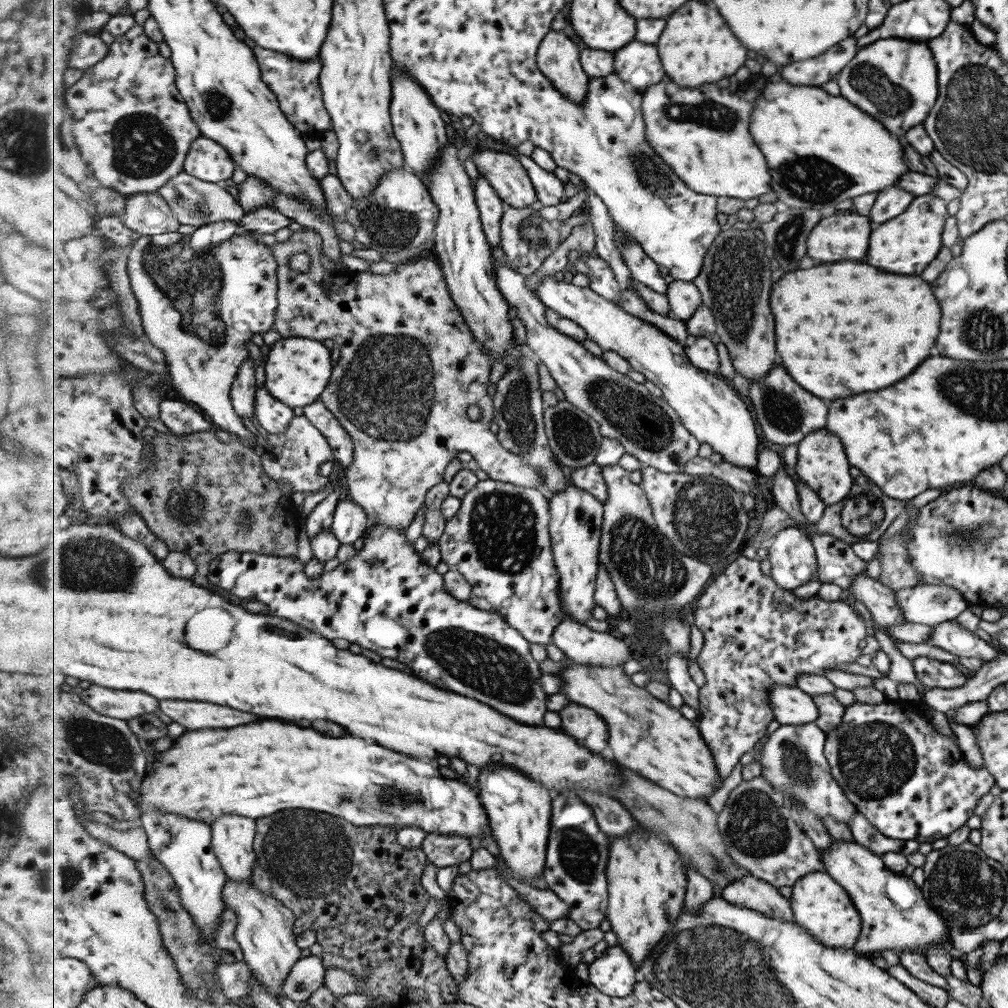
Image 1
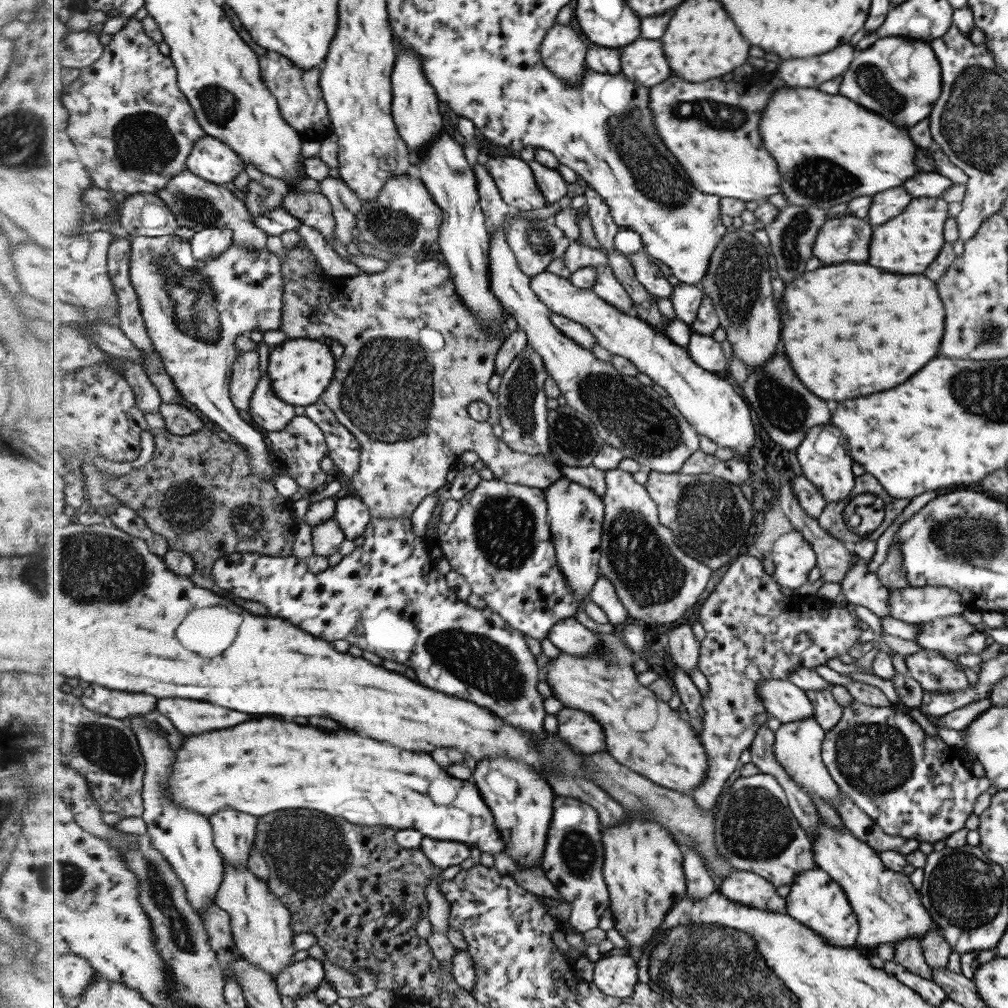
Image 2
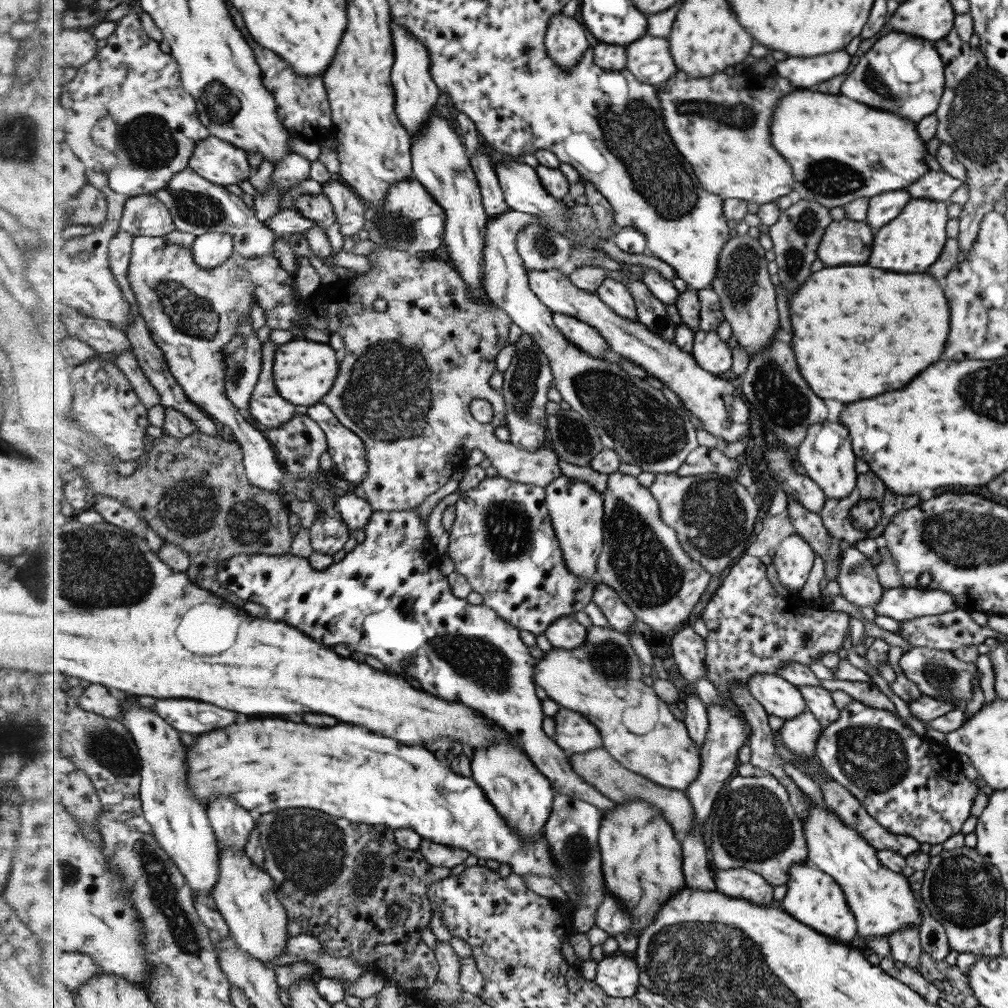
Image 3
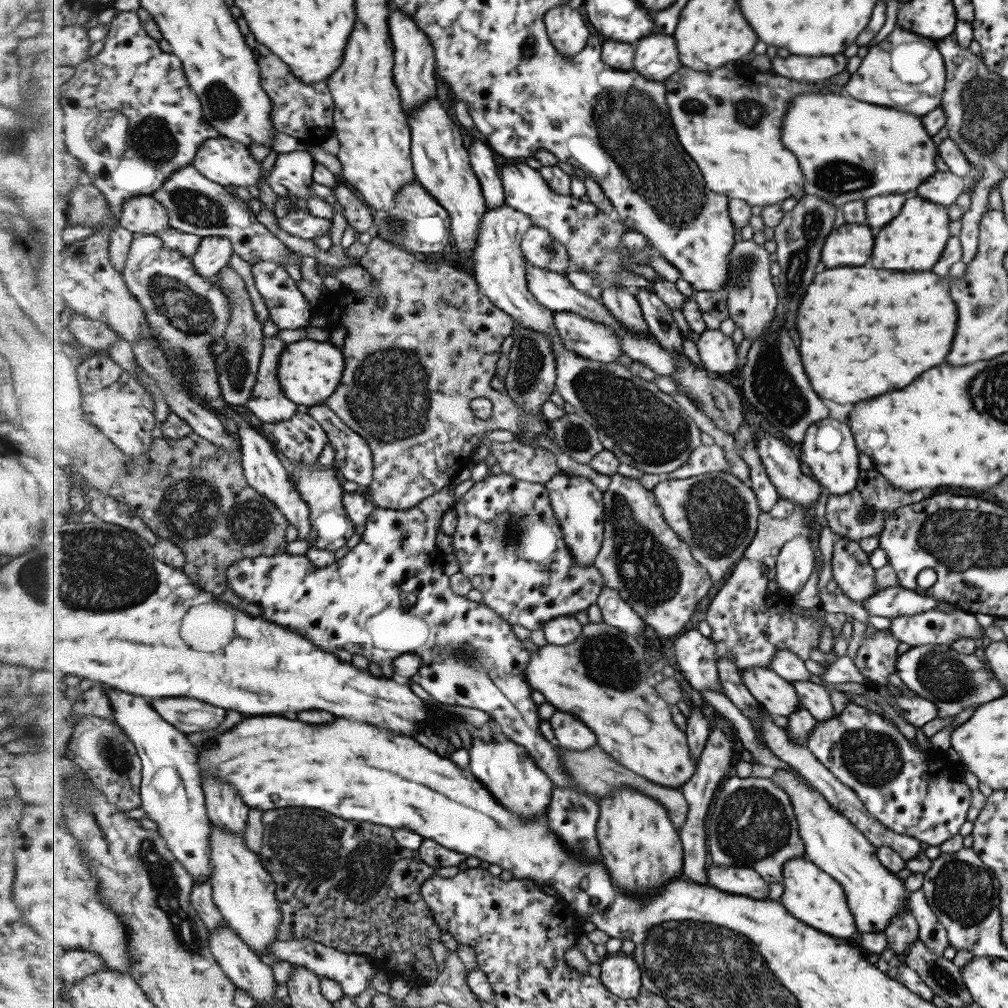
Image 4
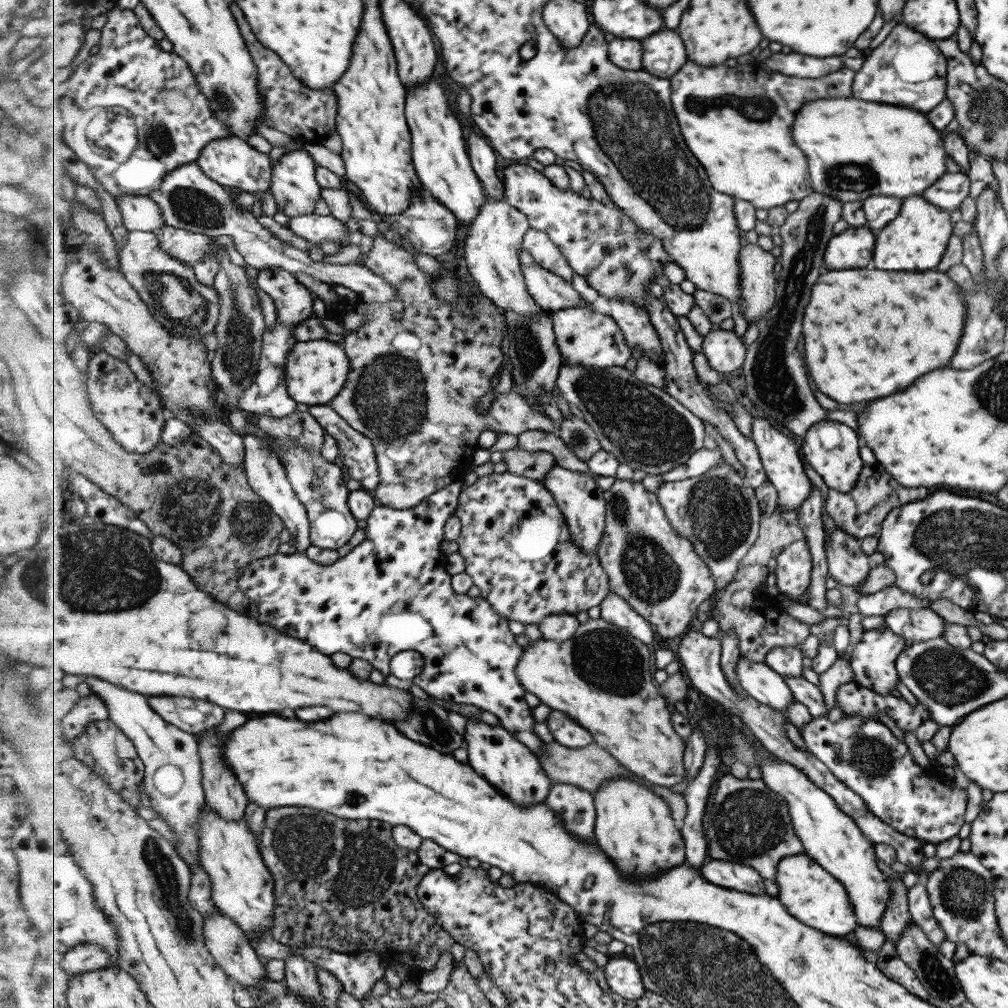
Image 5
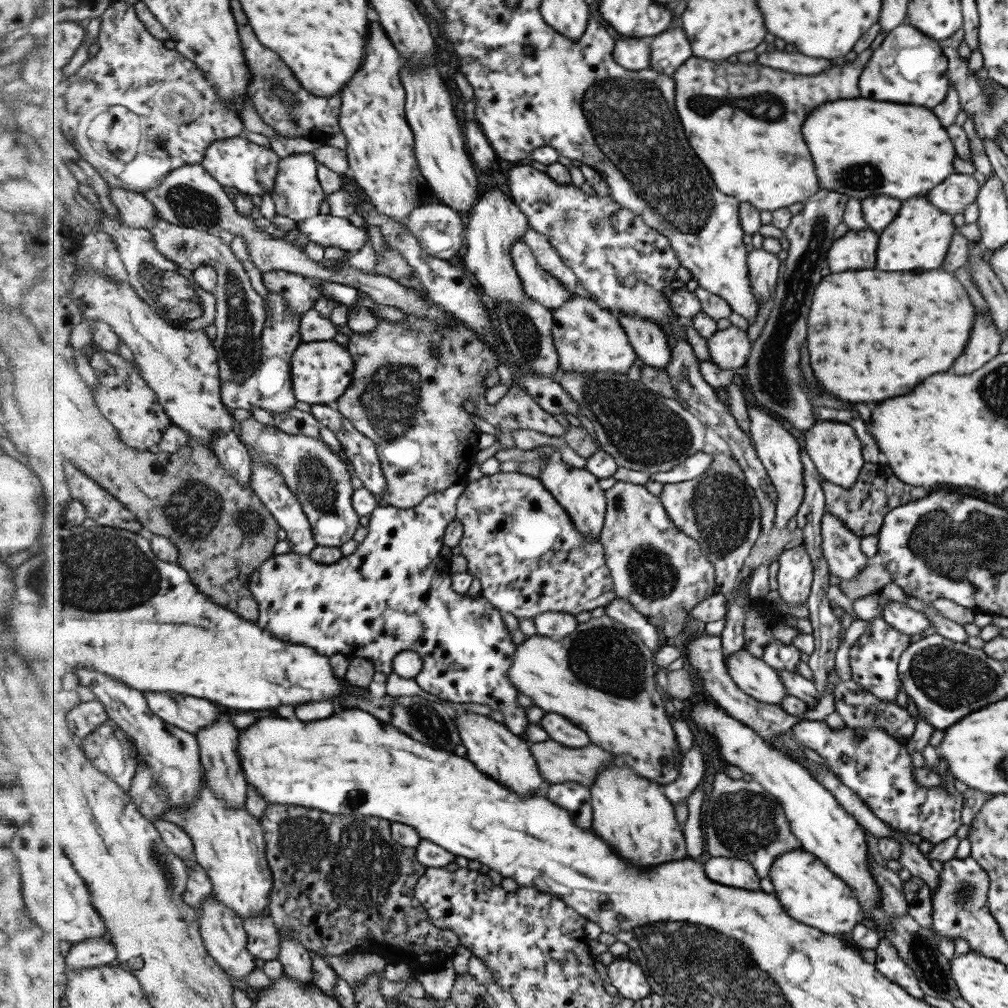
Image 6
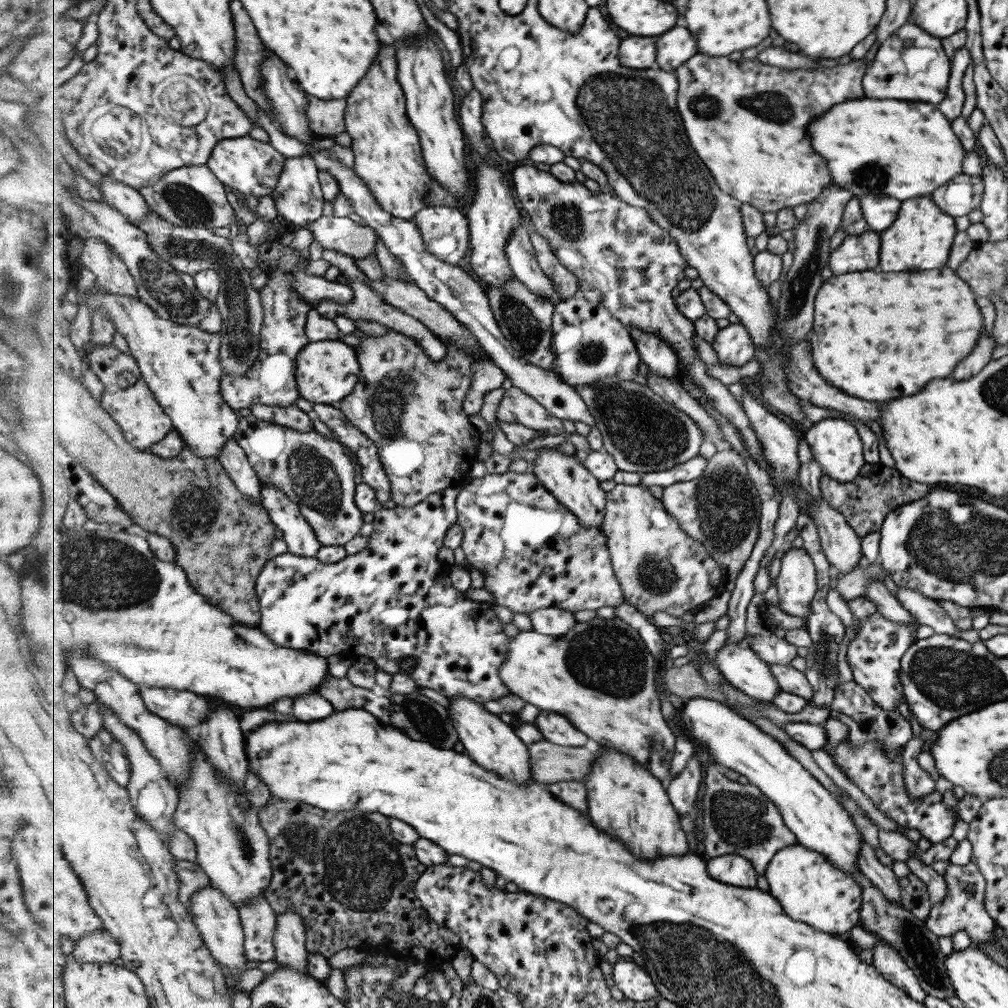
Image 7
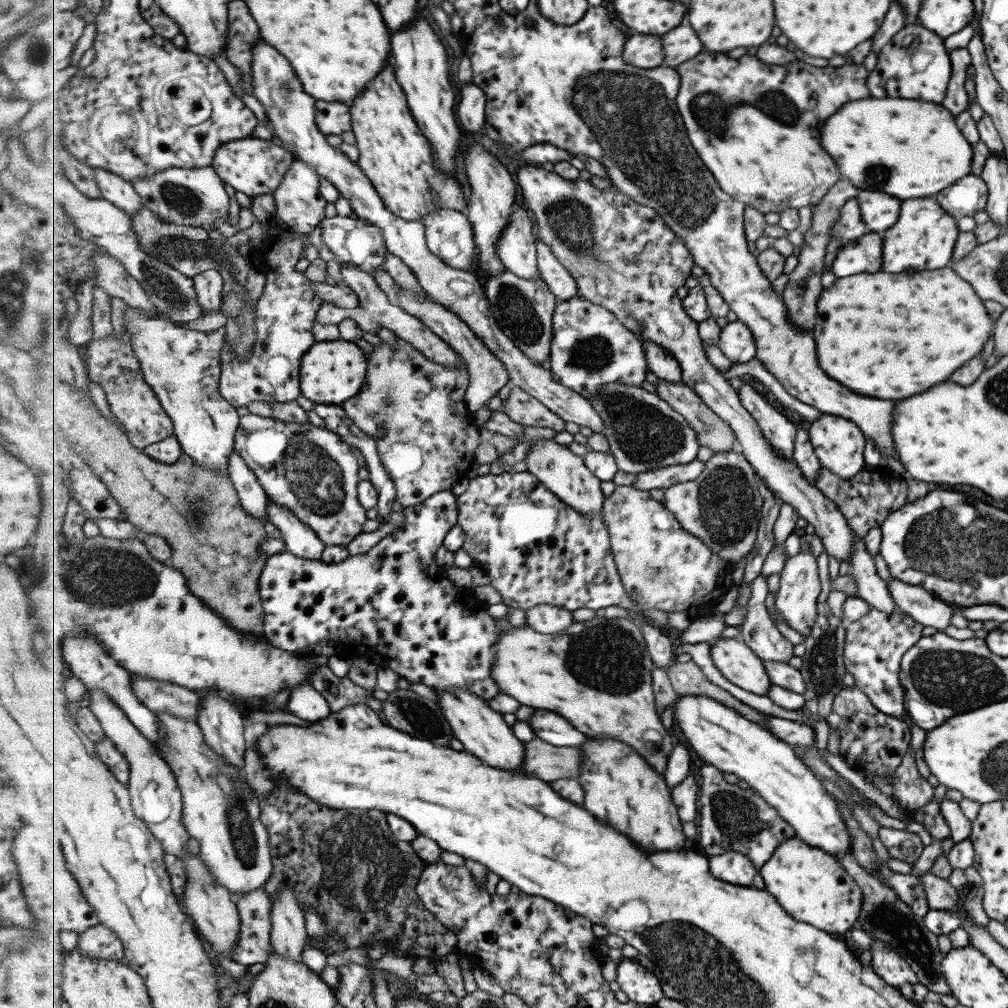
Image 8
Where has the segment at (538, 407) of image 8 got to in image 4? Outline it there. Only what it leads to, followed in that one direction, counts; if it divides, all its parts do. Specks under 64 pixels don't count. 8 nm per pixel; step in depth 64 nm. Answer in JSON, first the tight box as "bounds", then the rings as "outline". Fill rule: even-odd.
{"bounds":[313,236,561,511],"outline":[[[372,236],[366,248],[366,252],[359,257],[359,265],[373,275],[376,287],[373,290],[363,289],[360,291],[340,289],[332,292],[332,297],[327,297],[326,294],[323,298],[320,298],[319,304],[314,306],[313,314],[320,315],[322,318],[330,321],[333,328],[340,327],[346,329],[347,335],[344,340],[343,353],[347,360],[347,370],[343,373],[337,392],[329,398],[325,405],[331,407],[333,412],[336,412],[345,424],[348,424],[355,432],[365,438],[372,447],[375,475],[373,482],[366,488],[366,492],[371,496],[372,501],[376,504],[376,508],[402,511],[422,504],[426,498],[450,486],[452,480],[467,467],[471,468],[473,466],[471,458],[475,448],[479,448],[479,446],[488,446],[502,473],[514,476],[519,480],[546,485],[554,476],[561,473],[555,453],[549,449],[533,448],[527,444],[520,443],[506,444],[496,441],[488,443],[485,440],[485,434],[493,432],[493,430],[510,430],[515,434],[521,432],[526,419],[524,408],[519,407],[504,391],[499,392],[499,390],[495,390],[491,386],[491,378],[495,378],[495,374],[497,374],[497,362],[501,360],[501,350],[503,350],[501,346],[503,346],[505,338],[513,333],[514,318],[498,306],[495,306],[495,303],[491,302],[491,299],[483,292],[476,278],[465,272],[465,270],[457,270],[447,263],[427,263],[418,254],[406,251],[402,247],[395,246],[393,243],[377,236]],[[380,294],[387,300],[382,306],[377,304],[377,298],[379,298]],[[475,398],[485,398],[491,403],[491,418],[489,421],[480,420],[473,414],[471,402]]]}

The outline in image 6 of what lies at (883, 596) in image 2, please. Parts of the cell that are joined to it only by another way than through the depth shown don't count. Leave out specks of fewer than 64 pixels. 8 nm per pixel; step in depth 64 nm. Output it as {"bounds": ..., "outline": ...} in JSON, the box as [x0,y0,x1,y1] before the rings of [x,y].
{"bounds":[820,511,867,582],"outline":[[[826,511],[820,520],[820,533],[823,558],[832,579],[838,582],[858,576],[867,559],[860,549],[860,537]]]}

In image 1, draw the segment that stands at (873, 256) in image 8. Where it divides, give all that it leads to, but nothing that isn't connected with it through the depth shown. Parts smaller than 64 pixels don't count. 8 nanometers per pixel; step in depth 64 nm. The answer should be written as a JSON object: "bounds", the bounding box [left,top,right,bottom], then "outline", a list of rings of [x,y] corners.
{"bounds":[806,209,871,262],"outline":[[[836,209],[824,212],[824,215],[811,228],[810,235],[806,240],[809,256],[813,260],[821,260],[821,262],[861,260],[865,256],[865,252],[867,252],[869,232],[871,232],[869,220],[859,213]]]}

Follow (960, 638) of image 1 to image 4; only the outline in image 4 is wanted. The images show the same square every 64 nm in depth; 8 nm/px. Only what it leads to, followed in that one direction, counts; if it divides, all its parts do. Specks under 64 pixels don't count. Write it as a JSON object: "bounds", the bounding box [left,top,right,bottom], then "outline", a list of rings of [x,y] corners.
{"bounds":[889,610,983,648],"outline":[[[960,610],[951,613],[927,611],[889,619],[892,637],[910,647],[940,644],[948,648],[958,636],[971,639],[983,637],[983,629],[977,624],[975,617]]]}

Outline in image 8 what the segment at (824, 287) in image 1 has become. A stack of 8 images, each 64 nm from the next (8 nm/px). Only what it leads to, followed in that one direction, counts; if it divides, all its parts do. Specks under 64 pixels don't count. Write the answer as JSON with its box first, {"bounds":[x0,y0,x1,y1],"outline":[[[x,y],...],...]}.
{"bounds":[810,268,993,400],"outline":[[[941,268],[941,270],[923,270],[923,272],[913,272],[913,274],[885,274],[885,272],[875,272],[875,274],[855,274],[851,278],[837,278],[829,288],[822,288],[819,296],[819,312],[815,326],[810,328],[811,334],[815,334],[815,346],[819,346],[817,354],[817,366],[823,366],[831,378],[835,378],[841,386],[847,386],[849,391],[879,400],[899,400],[899,398],[909,398],[913,394],[919,394],[927,390],[933,384],[939,384],[947,380],[951,372],[955,372],[963,362],[973,358],[983,344],[992,338],[993,322],[985,312],[981,299],[971,290],[972,286],[961,280],[957,274],[953,274],[952,268]]]}

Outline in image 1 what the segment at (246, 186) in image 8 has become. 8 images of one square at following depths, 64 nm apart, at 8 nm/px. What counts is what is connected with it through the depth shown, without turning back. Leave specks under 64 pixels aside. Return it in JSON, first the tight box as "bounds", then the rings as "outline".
{"bounds":[184,135,235,183],"outline":[[[205,135],[198,136],[187,155],[184,171],[207,182],[229,183],[235,172],[235,161],[225,146]]]}

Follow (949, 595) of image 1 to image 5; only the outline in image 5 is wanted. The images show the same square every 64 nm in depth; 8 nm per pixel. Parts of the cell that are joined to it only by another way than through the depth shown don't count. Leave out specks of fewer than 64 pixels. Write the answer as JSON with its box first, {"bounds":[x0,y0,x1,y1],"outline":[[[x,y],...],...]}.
{"bounds":[855,584,929,617],"outline":[[[893,584],[879,589],[877,592],[857,596],[855,606],[861,617],[865,617],[885,616],[897,609],[919,609],[927,607],[929,603],[919,600],[914,594],[906,593]]]}

